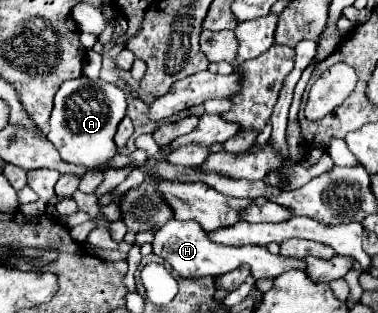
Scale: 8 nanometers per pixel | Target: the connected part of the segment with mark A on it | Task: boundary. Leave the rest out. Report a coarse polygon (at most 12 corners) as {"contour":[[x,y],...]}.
{"contour":[[86,76],[54,98],[48,140],[60,158],[96,168],[118,148],[118,86]]}

